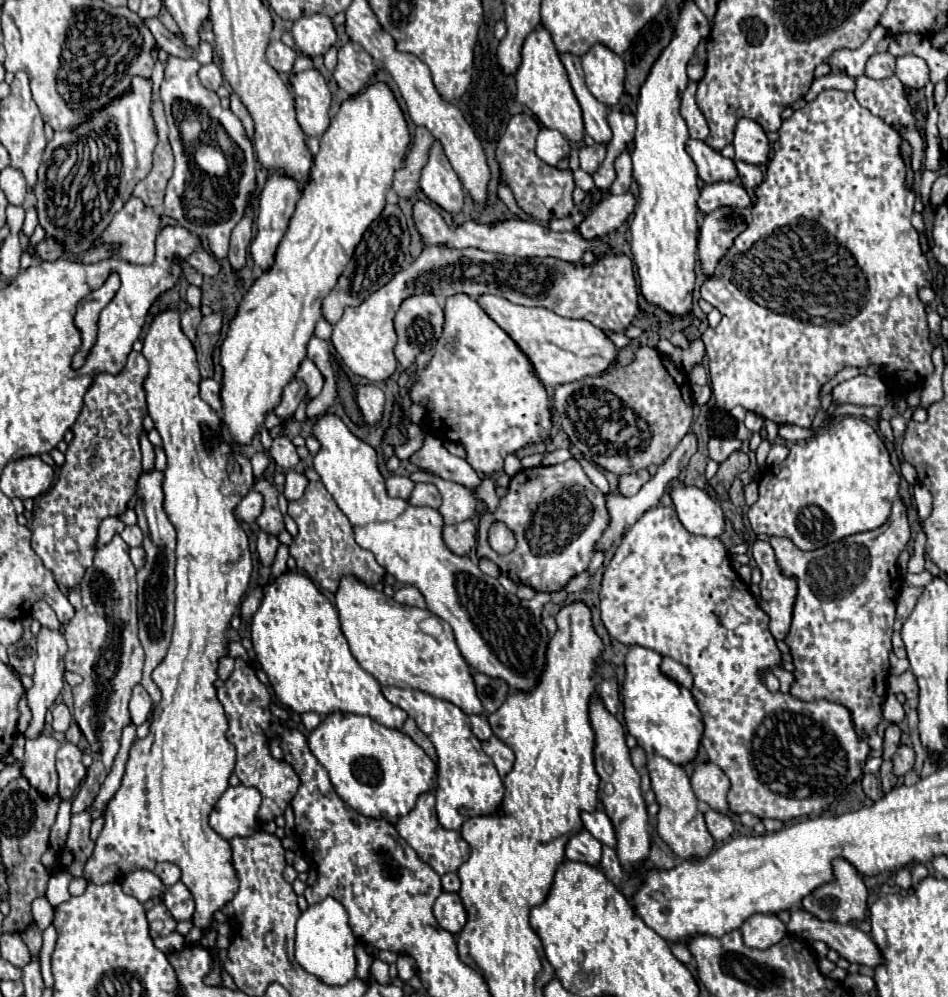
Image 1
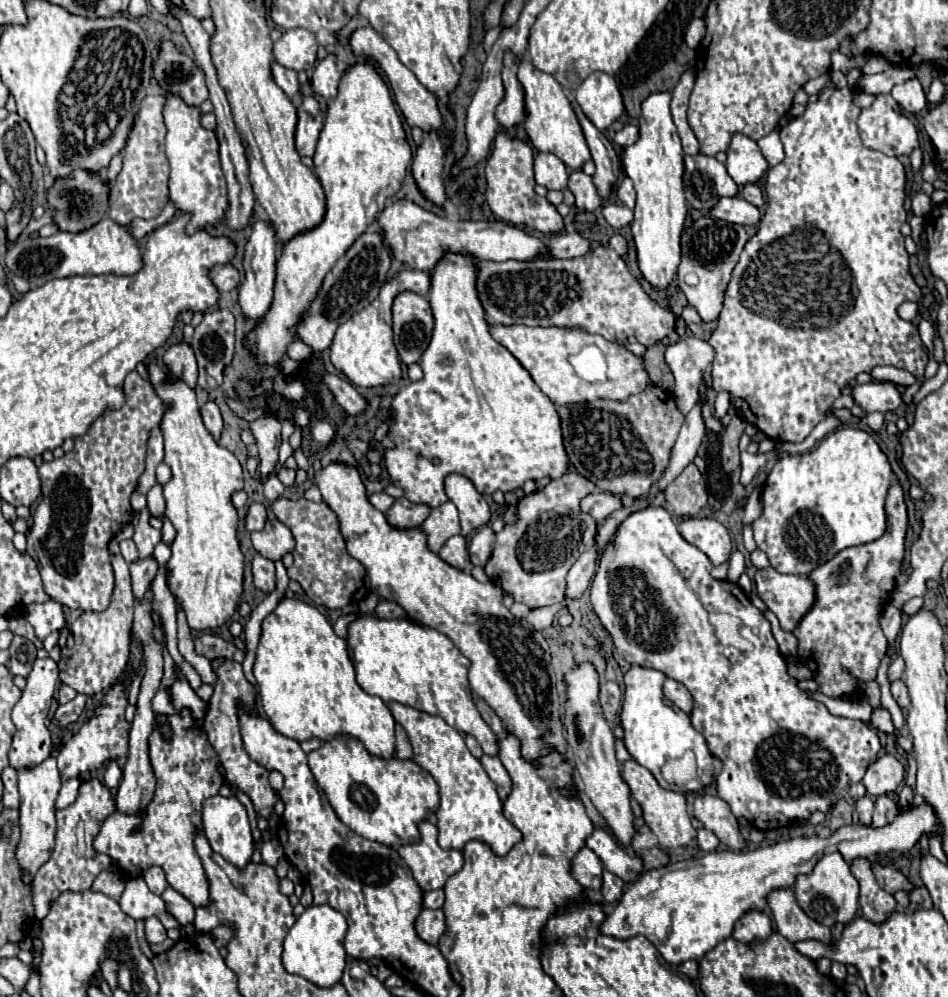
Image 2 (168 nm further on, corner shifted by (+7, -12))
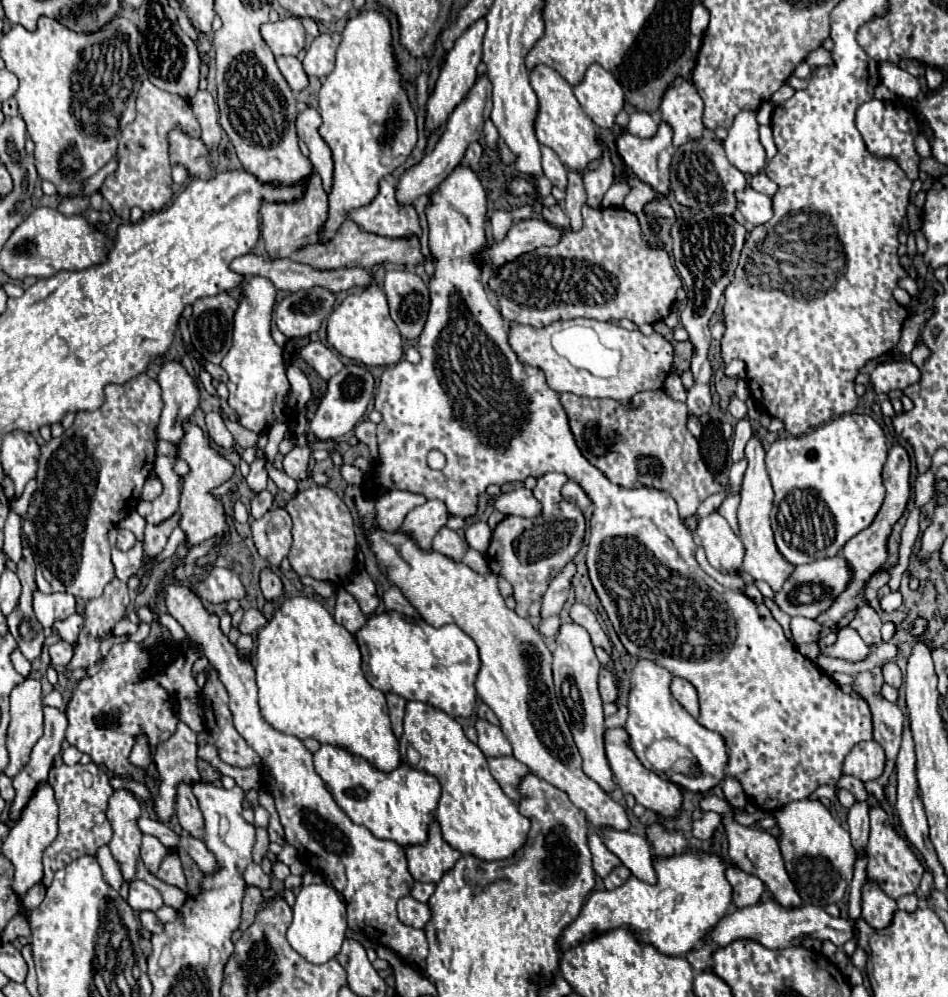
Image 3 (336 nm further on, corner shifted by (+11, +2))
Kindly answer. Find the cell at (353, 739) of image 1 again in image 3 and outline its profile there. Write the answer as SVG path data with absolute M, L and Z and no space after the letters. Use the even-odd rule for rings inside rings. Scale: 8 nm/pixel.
M321 745L313 757L315 771L353 823L367 827L377 839L389 839L399 845L419 845L427 841L427 827L435 819L441 795L441 785L433 775L407 763L385 773L375 769L367 759L335 745Z

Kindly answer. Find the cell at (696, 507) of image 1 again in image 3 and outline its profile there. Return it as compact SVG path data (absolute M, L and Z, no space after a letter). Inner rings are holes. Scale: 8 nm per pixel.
M713 511L697 519L695 535L699 537L709 563L719 571L739 571L745 555L741 539L731 531L725 517Z

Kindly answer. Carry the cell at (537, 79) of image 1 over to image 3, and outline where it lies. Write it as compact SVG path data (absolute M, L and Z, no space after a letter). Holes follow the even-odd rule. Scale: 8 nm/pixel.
M537 65L529 71L529 81L539 99L539 113L535 119L535 133L541 145L551 147L563 165L569 169L585 169L589 161L599 159L601 145L597 145L597 127L591 117L581 109L579 101L573 95L573 87L551 67Z

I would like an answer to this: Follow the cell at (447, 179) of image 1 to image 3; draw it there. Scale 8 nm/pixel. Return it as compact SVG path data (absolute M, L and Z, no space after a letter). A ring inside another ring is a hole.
M485 19L475 21L453 45L453 49L447 53L445 63L441 67L439 79L433 87L433 93L427 101L427 113L425 113L425 129L429 133L437 131L449 117L449 111L453 111L463 99L465 93L469 93L469 89L473 87L473 81L477 79L477 65L481 61L481 43L483 43L483 35L485 35Z

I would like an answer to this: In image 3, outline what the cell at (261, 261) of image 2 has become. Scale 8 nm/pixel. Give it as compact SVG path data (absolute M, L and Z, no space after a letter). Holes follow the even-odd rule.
M251 277L241 287L243 287L243 295L233 321L233 345L225 355L225 359L221 361L221 367L229 375L227 403L237 411L239 423L255 433L263 433L275 421L291 423L293 419L287 407L289 381L285 377L281 347L277 347L273 337L269 335L271 311L273 311L277 289L267 277Z

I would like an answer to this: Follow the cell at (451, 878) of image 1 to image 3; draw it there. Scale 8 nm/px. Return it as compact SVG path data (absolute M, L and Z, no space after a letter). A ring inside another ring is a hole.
M415 883L413 889L411 889L411 897L425 903L425 901L429 901L429 897L433 895L433 889L435 889L433 883Z

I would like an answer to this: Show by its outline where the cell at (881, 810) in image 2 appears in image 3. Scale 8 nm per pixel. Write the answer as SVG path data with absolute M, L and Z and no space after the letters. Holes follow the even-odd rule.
M871 807L869 815L871 815L871 833L869 833L869 845L867 845L867 855L869 855L867 875L873 881L877 881L883 887L883 891L893 899L897 899L899 895L905 895L905 893L913 893L919 887L921 875L925 871L923 865L919 863L915 853L909 849L905 839L901 839L895 833L887 813L881 807Z

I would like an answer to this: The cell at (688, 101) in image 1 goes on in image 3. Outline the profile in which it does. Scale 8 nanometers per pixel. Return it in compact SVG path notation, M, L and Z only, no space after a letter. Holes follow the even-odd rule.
M675 77L661 101L661 117L673 127L675 147L699 139L705 133L701 115L703 101L693 83L689 83L683 77Z

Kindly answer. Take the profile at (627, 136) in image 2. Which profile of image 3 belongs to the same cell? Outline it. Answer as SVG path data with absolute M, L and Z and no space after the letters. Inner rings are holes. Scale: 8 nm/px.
M635 111L629 115L629 123L627 123L625 131L631 135L637 135L637 137L651 137L657 131L657 123L653 121L653 117L649 113Z

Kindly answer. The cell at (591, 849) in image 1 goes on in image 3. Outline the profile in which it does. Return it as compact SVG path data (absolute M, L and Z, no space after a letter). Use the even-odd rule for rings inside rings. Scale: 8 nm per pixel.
M597 833L589 835L589 849L593 855L593 871L599 877L607 877L617 865L621 865L621 861L605 847L605 843L601 841L601 837Z

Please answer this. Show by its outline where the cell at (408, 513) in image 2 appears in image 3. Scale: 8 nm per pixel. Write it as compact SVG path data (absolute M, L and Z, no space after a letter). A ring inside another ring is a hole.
M399 489L387 491L385 495L379 495L375 499L377 525L385 531L397 531L411 508L422 505L424 502L426 498L423 495L399 491Z

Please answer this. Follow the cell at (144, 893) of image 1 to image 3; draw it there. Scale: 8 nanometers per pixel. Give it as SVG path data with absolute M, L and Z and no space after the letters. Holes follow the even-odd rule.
M135 879L135 881L129 881L127 903L135 911L145 911L145 909L157 911L159 907L163 907L163 897L161 897L161 893L153 885Z

